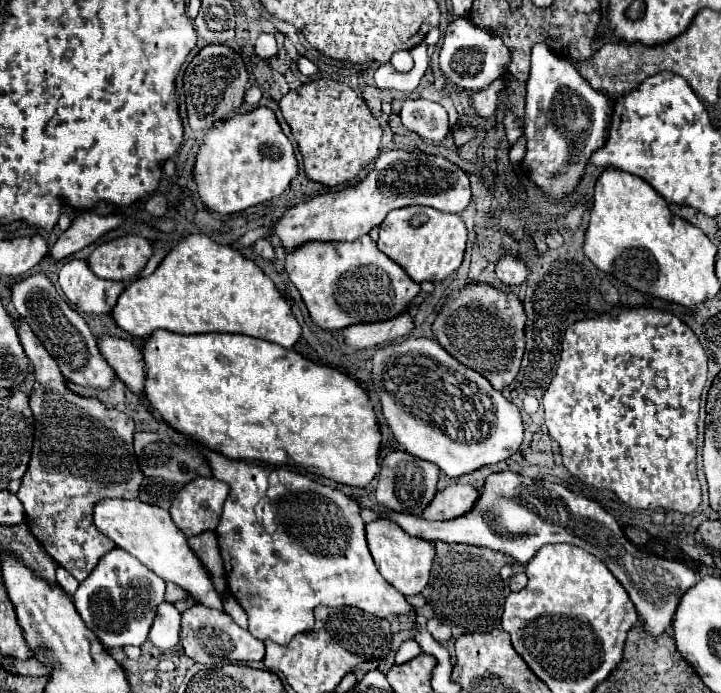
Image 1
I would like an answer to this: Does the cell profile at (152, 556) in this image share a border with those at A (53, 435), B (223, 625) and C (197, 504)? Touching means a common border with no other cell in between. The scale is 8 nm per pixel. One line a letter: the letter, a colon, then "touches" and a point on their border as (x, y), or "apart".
A: touches (94, 520)
B: touches (208, 606)
C: touches (177, 526)

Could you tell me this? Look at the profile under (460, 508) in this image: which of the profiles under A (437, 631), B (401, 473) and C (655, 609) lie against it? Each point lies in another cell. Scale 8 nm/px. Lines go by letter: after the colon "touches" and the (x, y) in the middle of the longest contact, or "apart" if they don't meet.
A: apart
B: touches (428, 504)
C: touches (455, 517)

